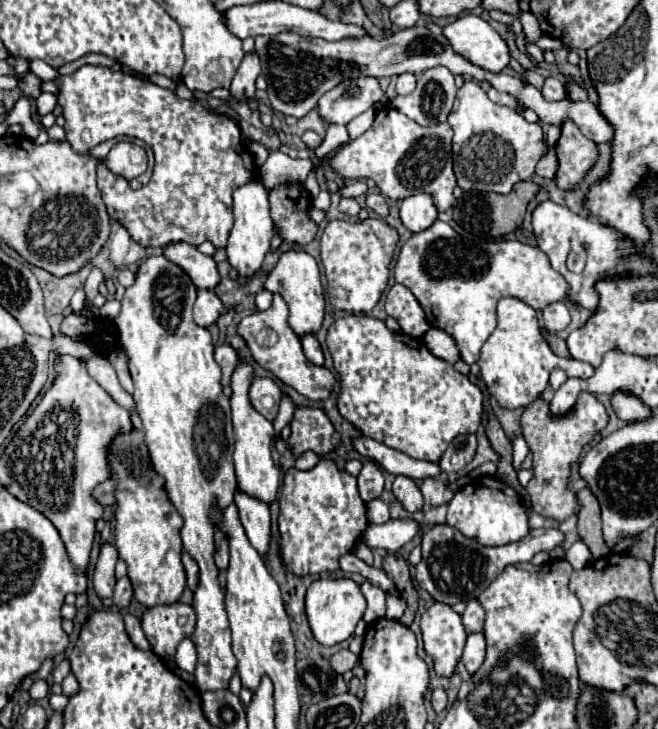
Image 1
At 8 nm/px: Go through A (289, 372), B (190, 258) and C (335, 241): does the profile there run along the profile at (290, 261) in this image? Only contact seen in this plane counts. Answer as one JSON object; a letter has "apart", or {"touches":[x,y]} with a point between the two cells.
{"A":{"touches":[287,315]},"B":"apart","C":{"touches":[326,298]}}

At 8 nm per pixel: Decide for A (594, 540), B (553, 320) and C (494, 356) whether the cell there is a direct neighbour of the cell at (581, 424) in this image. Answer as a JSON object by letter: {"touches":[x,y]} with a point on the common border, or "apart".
{"A":{"touches":[577,501]},"B":"apart","C":{"touches":[533,399]}}

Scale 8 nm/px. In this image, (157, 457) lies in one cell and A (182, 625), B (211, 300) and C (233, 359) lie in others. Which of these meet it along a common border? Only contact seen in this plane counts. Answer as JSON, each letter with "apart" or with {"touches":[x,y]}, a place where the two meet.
{"A":{"touches":[196,620]},"B":{"touches":[192,314]},"C":{"touches":[218,365]}}

